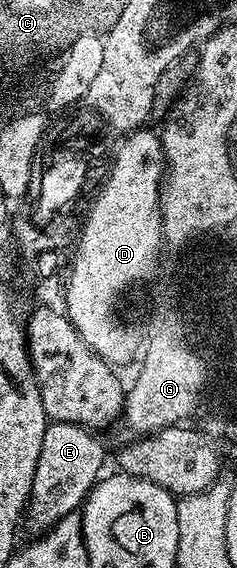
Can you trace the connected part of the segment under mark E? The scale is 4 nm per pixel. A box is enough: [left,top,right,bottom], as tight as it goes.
[23,422,105,535]

